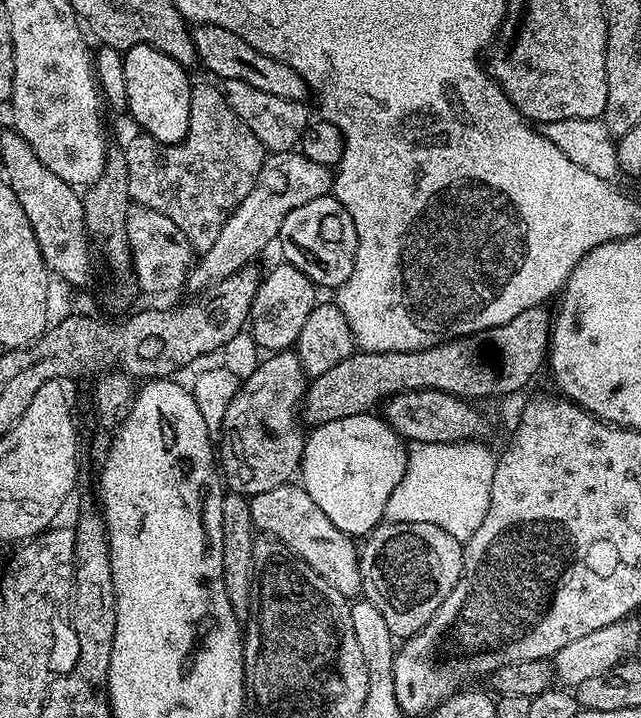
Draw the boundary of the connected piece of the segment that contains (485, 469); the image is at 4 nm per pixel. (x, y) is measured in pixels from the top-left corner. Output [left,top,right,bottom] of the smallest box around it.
[384,442,498,542]

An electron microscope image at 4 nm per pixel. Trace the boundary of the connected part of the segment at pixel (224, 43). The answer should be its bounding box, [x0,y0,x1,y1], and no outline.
[192,24,309,102]

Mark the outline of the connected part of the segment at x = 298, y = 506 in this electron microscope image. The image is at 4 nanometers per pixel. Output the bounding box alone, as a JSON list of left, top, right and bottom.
[250,482,361,598]

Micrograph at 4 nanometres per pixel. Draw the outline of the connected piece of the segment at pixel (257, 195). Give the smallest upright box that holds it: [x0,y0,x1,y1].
[187,150,333,294]

